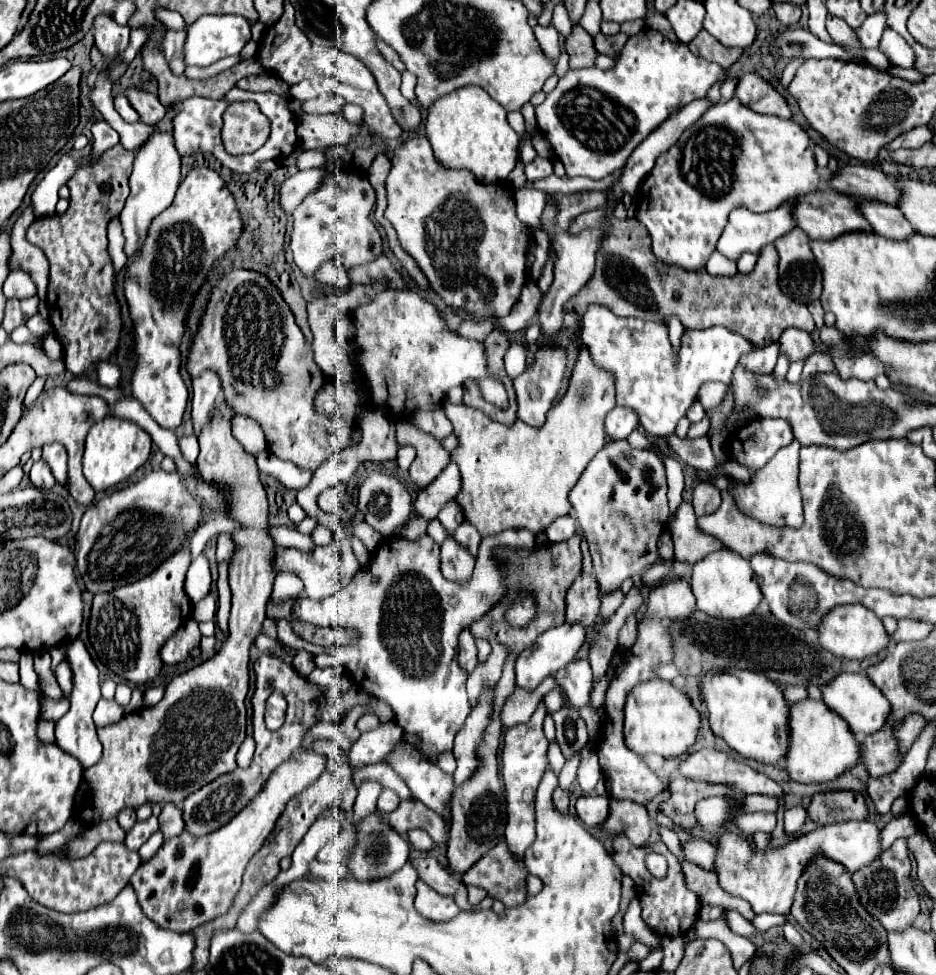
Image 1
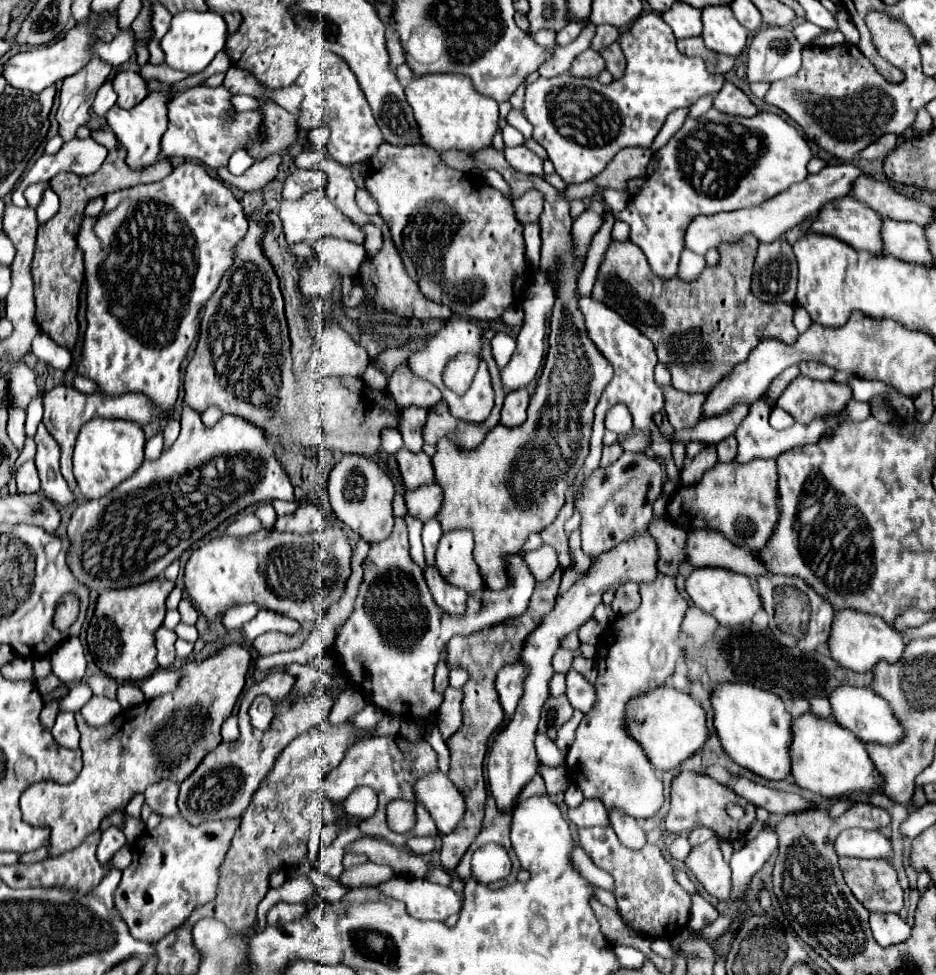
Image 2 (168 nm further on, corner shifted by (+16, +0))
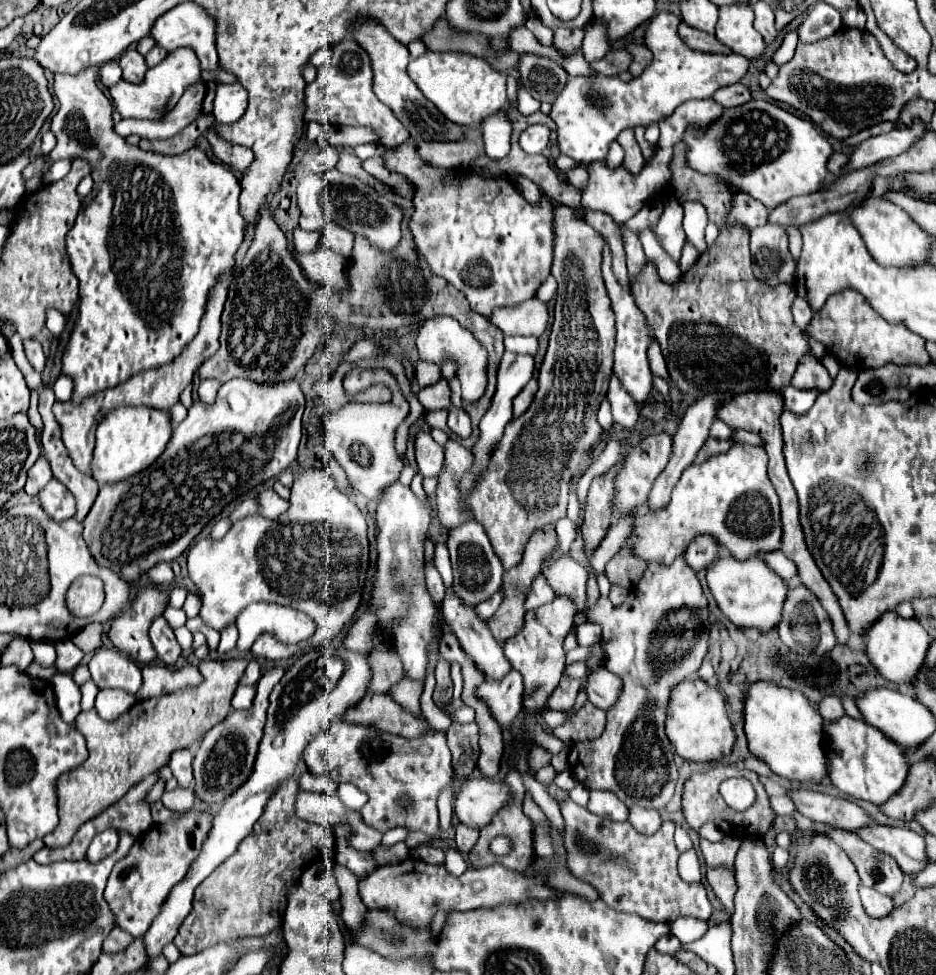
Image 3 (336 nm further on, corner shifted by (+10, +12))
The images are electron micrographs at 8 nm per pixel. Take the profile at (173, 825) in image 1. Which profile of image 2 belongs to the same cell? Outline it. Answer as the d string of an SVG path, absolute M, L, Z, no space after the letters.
M162 779L154 785L150 785L146 791L146 803L152 807L154 813L160 813L162 817L172 817L178 813L178 783L172 779Z

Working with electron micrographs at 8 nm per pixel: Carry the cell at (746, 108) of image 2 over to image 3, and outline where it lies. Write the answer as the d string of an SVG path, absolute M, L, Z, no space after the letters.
M734 83L730 87L722 87L722 91L714 93L712 95L722 107L738 107L738 105L744 105L746 101L752 99L750 95L750 89L744 85L744 83Z

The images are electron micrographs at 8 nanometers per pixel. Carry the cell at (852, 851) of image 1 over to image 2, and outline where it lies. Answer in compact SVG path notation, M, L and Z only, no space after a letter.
M846 829L836 839L838 857L860 857L860 859L886 859L892 863L894 849L890 839L880 831Z

